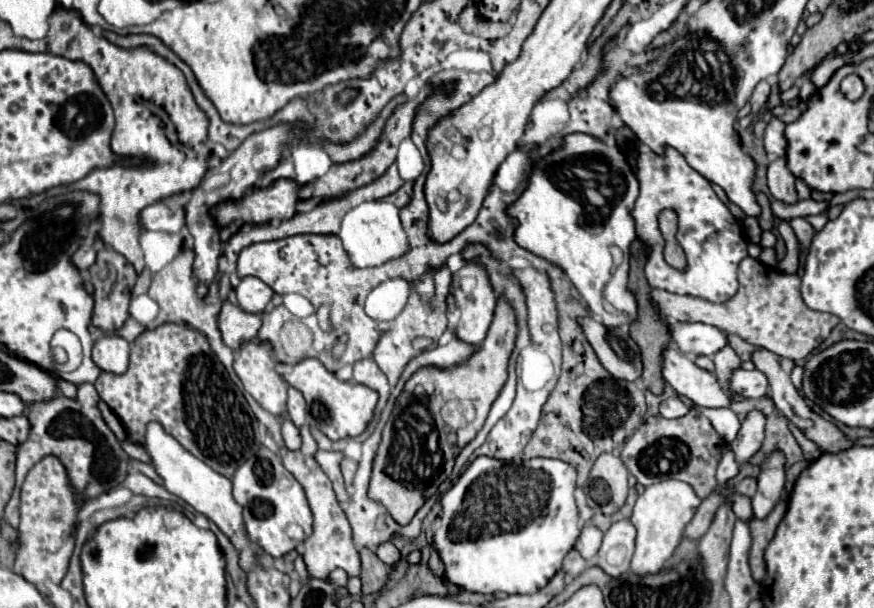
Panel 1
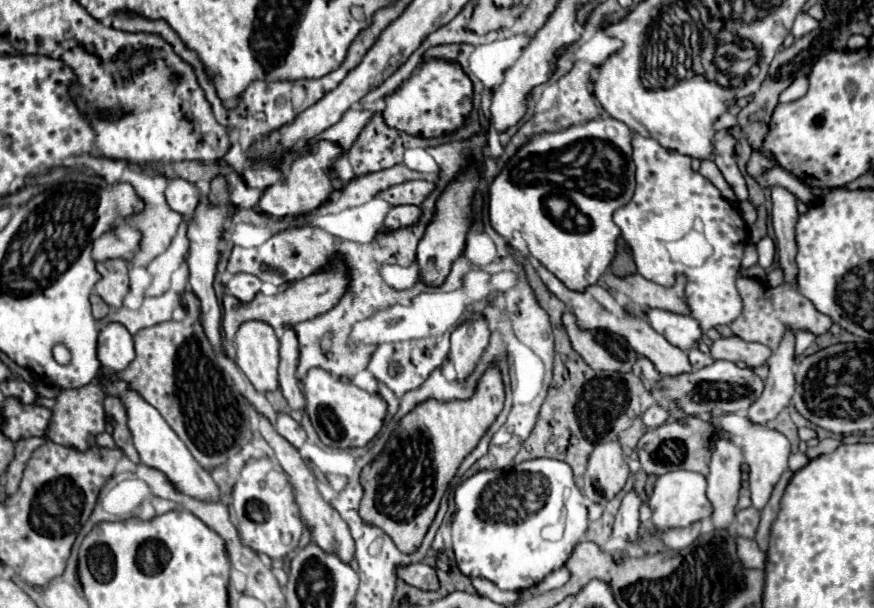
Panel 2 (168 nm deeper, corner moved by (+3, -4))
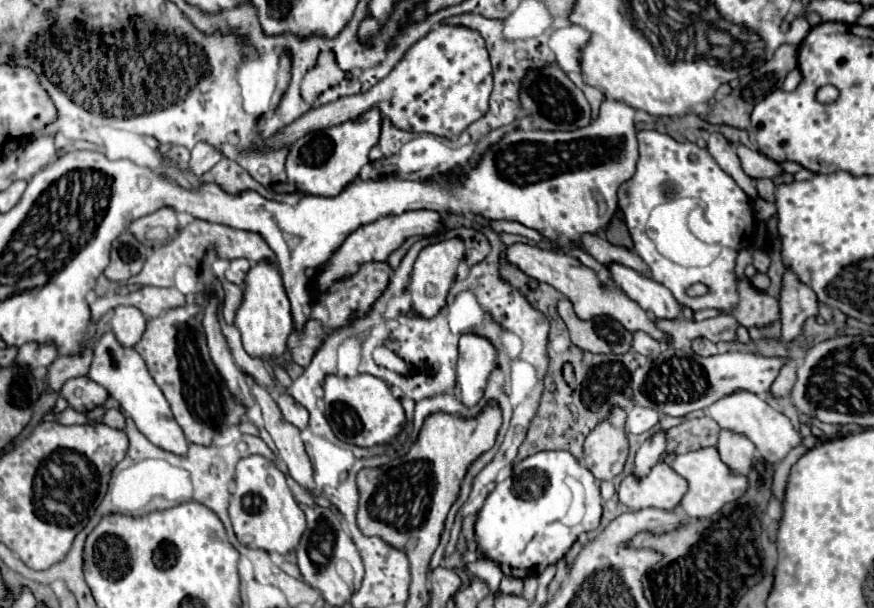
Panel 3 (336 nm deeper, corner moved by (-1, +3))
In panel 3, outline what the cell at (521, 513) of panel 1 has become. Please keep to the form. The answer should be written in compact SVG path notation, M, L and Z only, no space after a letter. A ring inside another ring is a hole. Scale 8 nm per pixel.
M540 451L520 461L512 473L512 481L496 483L494 491L486 497L476 519L476 539L488 559L496 561L504 575L530 577L540 575L548 565L560 561L572 547L582 531L592 531L600 525L602 497L594 475L582 467L568 451Z

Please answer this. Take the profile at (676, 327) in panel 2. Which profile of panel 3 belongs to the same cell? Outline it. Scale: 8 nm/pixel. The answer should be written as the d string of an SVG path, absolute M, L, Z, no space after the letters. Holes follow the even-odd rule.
M610 263L608 265L612 281L632 299L636 301L644 311L652 311L656 317L680 317L680 305L664 289L664 285L652 281L650 277L644 277L642 273L624 267L620 263Z

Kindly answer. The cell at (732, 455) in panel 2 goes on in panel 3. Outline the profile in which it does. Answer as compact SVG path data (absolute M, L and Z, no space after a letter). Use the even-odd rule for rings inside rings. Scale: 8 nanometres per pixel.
M722 429L720 439L718 439L718 451L720 451L722 461L726 465L730 465L730 469L734 473L748 475L756 447L752 445L752 441L746 435Z

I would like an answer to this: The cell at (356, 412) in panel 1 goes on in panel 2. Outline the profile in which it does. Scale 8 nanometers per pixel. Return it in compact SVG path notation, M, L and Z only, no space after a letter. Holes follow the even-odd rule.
M310 368L306 378L300 380L300 390L306 398L306 414L318 434L318 438L332 448L366 446L382 428L386 414L386 402L378 394L356 388L354 384L332 378L322 368Z

